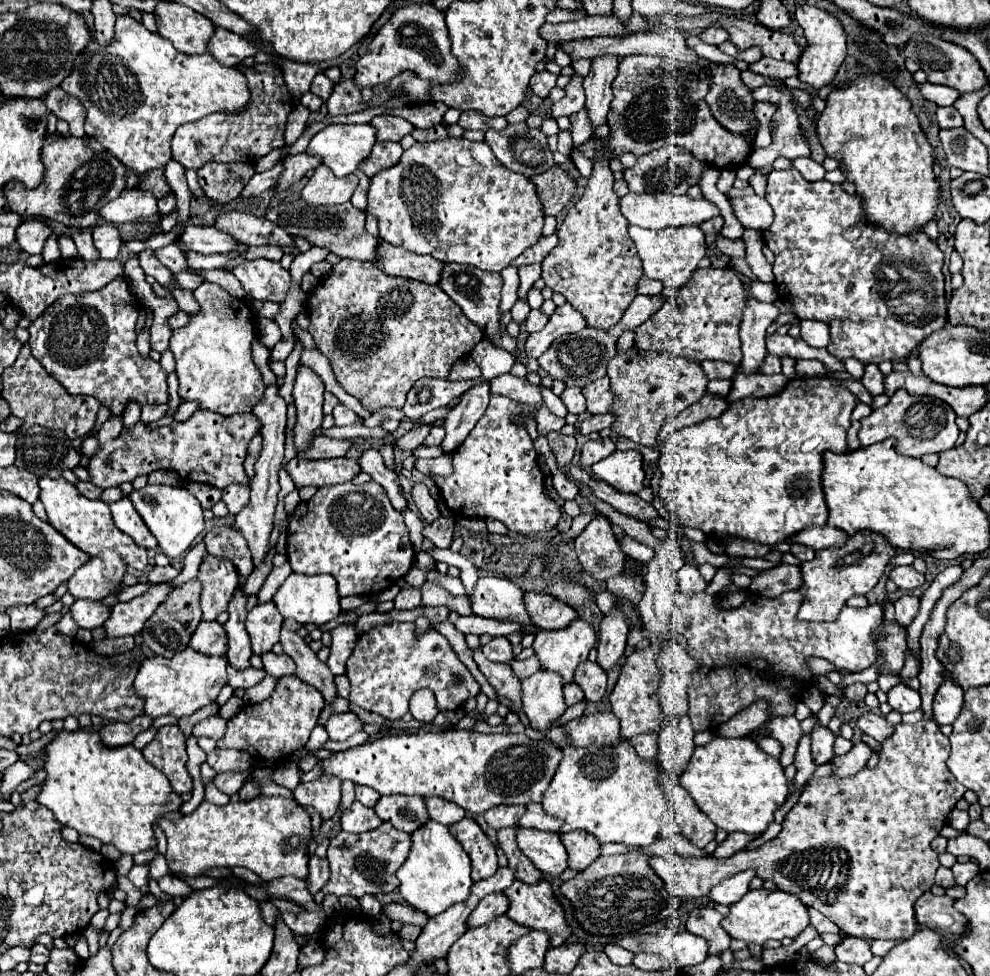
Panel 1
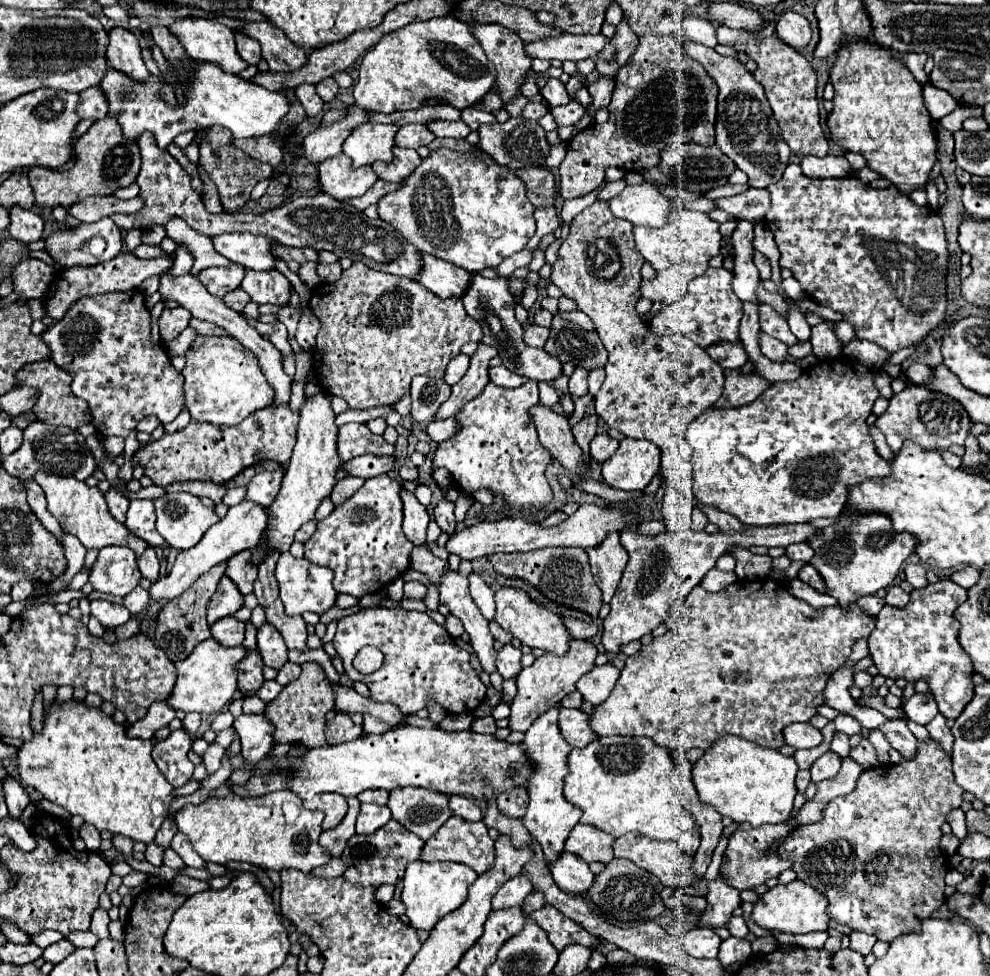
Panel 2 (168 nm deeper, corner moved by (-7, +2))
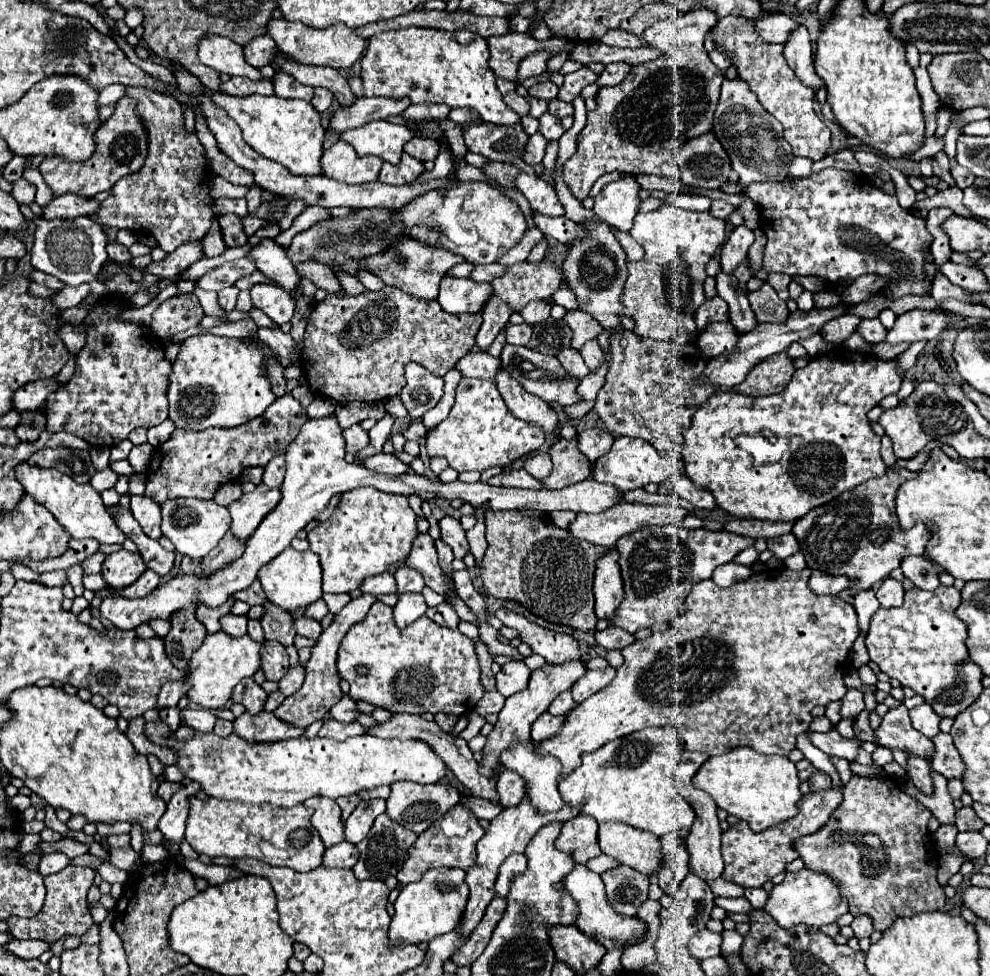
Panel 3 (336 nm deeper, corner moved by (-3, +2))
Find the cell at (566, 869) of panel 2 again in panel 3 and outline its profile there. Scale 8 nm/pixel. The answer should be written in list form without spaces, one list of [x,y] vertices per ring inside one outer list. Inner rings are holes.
[[[576,864],[574,870],[564,878],[564,888],[572,894],[572,898],[576,898],[578,906],[580,906],[580,916],[578,916],[578,930],[582,934],[586,934],[588,938],[594,938],[594,940],[612,940],[612,942],[618,942],[618,944],[636,944],[642,940],[642,936],[646,934],[646,922],[638,916],[624,916],[624,914],[618,914],[608,898],[606,898],[606,890],[604,890],[604,882],[602,878],[588,870],[586,866],[582,864]]]

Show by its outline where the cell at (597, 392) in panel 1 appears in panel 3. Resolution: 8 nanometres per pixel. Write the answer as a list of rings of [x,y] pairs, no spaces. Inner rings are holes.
[[[596,340],[586,342],[586,344],[580,348],[580,354],[582,354],[582,358],[584,358],[584,362],[586,362],[586,366],[588,366],[590,370],[596,370],[596,368],[602,364],[602,360],[604,360],[604,352],[602,352],[602,348],[598,346]]]

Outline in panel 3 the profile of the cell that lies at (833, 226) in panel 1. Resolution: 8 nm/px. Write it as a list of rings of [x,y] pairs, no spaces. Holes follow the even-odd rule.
[[[826,168],[820,174],[792,182],[764,182],[744,188],[746,196],[754,200],[760,210],[760,228],[768,242],[764,248],[762,268],[766,272],[782,272],[788,276],[820,276],[830,284],[844,278],[858,278],[862,274],[886,274],[892,276],[894,298],[906,294],[924,296],[930,290],[930,282],[924,276],[924,254],[932,244],[932,236],[926,230],[926,220],[918,218],[910,210],[900,208],[896,196],[888,196],[874,188],[864,174]]]

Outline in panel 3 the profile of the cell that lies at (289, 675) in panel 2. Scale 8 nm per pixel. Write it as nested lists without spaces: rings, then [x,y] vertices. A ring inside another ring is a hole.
[[[294,666],[280,680],[280,692],[284,696],[292,696],[292,694],[296,694],[296,690],[300,690],[302,684],[304,684],[304,668],[302,666]]]

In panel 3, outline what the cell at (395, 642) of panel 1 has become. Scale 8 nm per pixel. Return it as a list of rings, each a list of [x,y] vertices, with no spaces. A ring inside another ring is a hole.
[[[374,602],[368,616],[342,638],[338,672],[350,684],[348,694],[354,702],[364,700],[394,714],[446,712],[462,716],[474,710],[484,694],[474,640],[460,634],[460,630],[432,622],[428,616],[420,616],[410,626],[398,628],[392,608],[382,602]],[[358,666],[366,666],[368,674],[360,676]]]

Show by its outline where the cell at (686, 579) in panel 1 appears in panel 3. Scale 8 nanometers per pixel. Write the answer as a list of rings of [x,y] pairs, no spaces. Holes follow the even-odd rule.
[[[728,562],[728,564],[724,564],[724,566],[720,566],[720,568],[714,570],[712,580],[714,580],[718,586],[724,588],[724,586],[730,586],[730,584],[734,584],[734,582],[742,582],[742,580],[750,578],[752,574],[754,574],[752,568],[742,566],[742,564],[736,564],[736,562]]]

